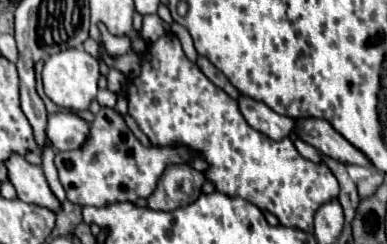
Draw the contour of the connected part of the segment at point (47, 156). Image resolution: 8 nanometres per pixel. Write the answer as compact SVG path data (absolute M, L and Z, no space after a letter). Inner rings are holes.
M50 142L46 144L46 148L42 150L42 169L45 174L45 177L48 182L48 186L50 186L50 190L54 192L54 196L58 196L58 198L64 198L66 194L64 194L64 188L62 188L62 184L60 184L60 180L58 180L58 172L56 172L56 166L54 166L54 148L50 146Z

